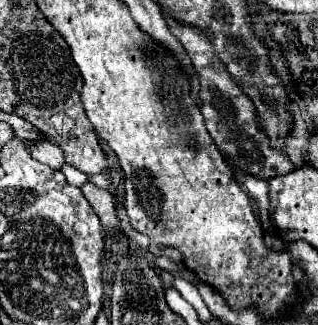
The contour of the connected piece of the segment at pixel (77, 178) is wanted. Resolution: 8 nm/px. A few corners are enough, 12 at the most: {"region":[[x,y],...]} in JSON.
{"region":[[67,163],[61,171],[67,183],[81,188],[88,181],[83,172]]}

